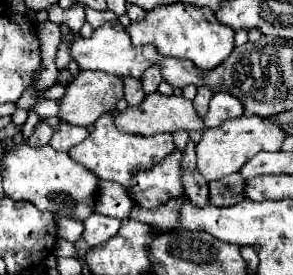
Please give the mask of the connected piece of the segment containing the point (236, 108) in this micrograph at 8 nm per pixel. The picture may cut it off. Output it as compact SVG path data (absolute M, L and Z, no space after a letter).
M219 92L211 98L209 102L209 110L205 114L205 126L207 128L215 128L221 126L225 120L229 118L239 118L243 116L243 106L235 96L229 96L225 92Z

